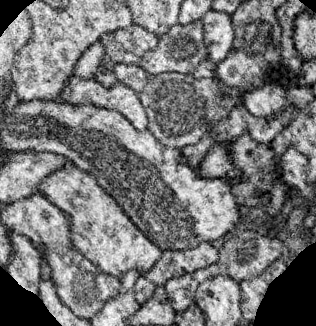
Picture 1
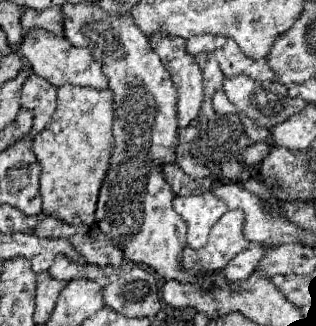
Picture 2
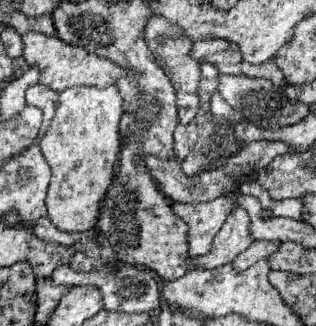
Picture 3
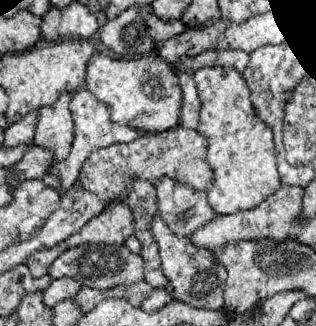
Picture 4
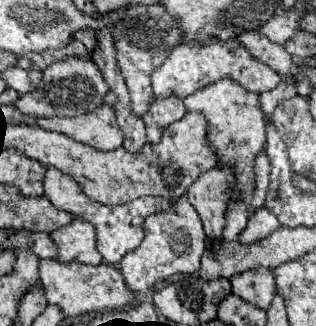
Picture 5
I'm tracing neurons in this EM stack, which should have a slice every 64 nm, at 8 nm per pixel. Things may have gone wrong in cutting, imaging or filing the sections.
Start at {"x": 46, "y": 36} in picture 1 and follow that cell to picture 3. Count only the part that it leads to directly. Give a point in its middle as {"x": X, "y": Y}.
{"x": 263, "y": 22}

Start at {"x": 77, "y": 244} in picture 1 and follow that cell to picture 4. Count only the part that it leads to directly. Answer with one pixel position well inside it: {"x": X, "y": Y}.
{"x": 241, "y": 153}

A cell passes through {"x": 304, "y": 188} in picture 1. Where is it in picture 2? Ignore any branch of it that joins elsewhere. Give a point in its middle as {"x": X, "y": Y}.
{"x": 241, "y": 266}

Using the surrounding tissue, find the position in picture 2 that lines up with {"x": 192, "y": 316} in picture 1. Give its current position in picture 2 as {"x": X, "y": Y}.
{"x": 53, "y": 283}

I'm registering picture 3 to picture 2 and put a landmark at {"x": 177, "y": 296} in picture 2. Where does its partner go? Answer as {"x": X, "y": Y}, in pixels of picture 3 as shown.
{"x": 177, "y": 294}

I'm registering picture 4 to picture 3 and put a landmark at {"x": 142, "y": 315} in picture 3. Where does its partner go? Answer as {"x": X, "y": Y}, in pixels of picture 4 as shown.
{"x": 111, "y": 13}

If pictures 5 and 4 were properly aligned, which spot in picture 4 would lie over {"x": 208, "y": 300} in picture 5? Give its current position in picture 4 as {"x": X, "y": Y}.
{"x": 153, "y": 24}

